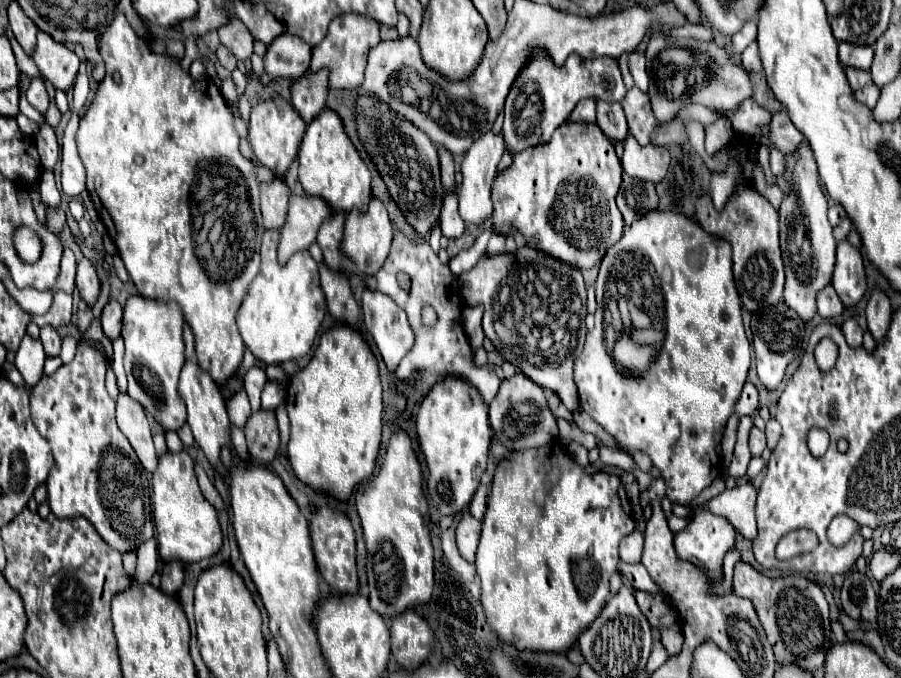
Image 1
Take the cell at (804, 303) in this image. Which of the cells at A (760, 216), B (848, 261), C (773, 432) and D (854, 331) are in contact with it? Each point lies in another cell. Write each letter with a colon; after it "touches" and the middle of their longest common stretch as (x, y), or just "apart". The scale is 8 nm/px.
A: touches (781, 254)
B: touches (834, 262)
C: apart
D: apart

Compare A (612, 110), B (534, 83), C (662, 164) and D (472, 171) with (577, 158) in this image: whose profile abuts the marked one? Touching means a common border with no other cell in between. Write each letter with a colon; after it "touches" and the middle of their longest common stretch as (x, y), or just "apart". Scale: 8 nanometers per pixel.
A: touches (604, 133)
B: touches (545, 142)
C: touches (621, 166)
D: touches (491, 197)

